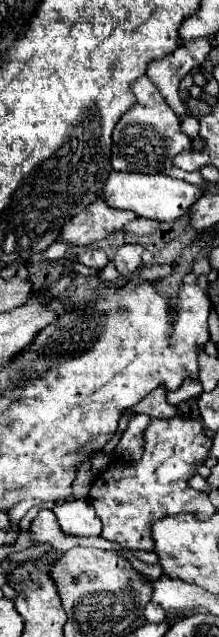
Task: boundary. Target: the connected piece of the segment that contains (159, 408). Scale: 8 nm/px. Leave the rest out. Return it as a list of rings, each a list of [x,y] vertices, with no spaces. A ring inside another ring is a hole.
[[[159,385],[155,391],[151,391],[139,405],[127,409],[127,413],[137,415],[137,413],[145,413],[149,417],[157,417],[157,419],[167,419],[167,417],[175,417],[177,415],[177,407],[167,403],[167,389],[163,385]]]

